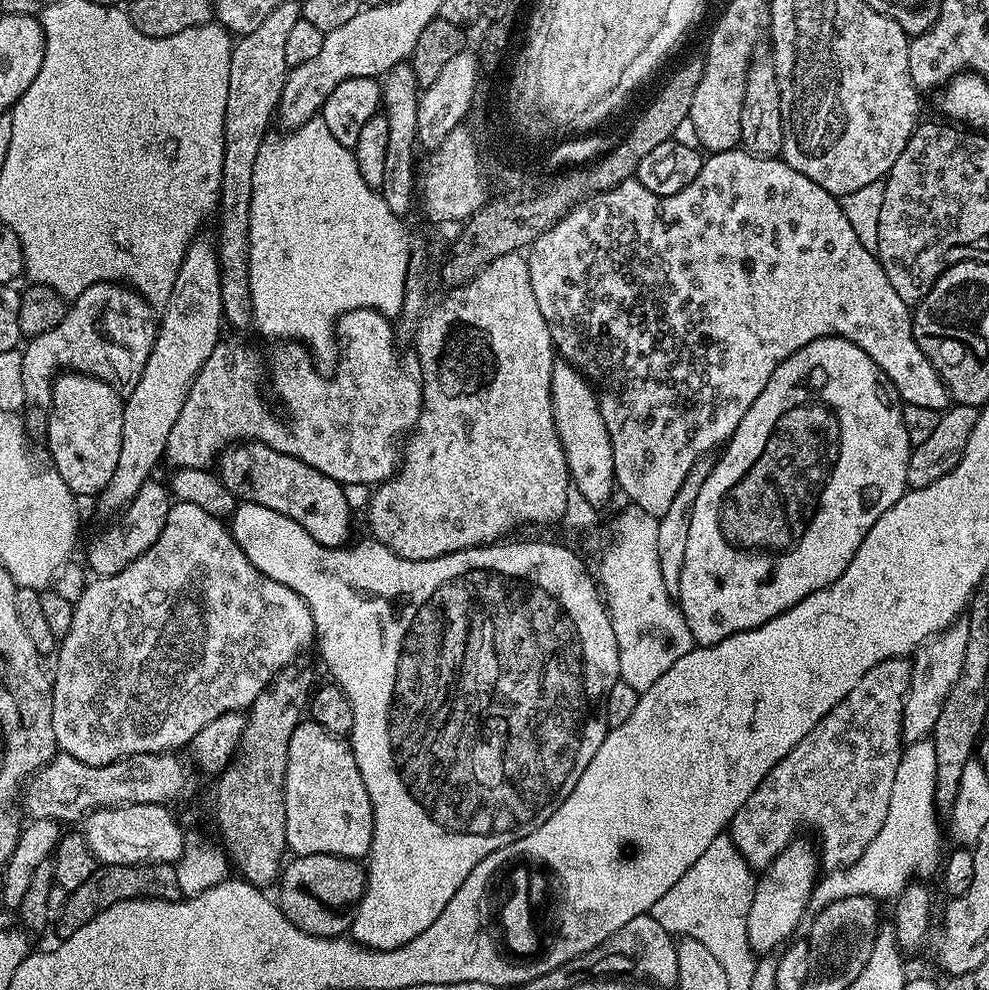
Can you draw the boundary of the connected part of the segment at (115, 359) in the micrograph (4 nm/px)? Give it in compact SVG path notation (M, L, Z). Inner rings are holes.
M115 282L91 284L81 296L71 301L66 318L54 326L54 330L46 330L46 334L31 337L23 345L22 382L26 386L26 424L29 429L47 425L48 409L52 407L52 382L63 372L78 372L81 376L93 376L106 382L121 394L127 394L138 386L138 378L142 378L142 370L146 366L146 358L150 358L150 350L156 341L158 327L153 305L143 296L133 292L131 288Z

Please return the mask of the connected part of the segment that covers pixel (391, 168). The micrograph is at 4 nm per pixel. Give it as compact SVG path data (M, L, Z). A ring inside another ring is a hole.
M405 62L391 68L382 80L382 115L390 122L390 139L386 145L386 167L378 191L386 206L390 206L390 211L401 218L407 217L407 212L411 210L412 196L414 200L418 188L418 162L412 158L412 151L418 148L419 101L420 92L411 63Z

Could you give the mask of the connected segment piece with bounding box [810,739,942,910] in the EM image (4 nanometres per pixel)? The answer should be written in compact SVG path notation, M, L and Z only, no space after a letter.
M931 739L919 740L907 745L901 751L898 762L898 774L894 774L894 791L890 793L890 810L886 810L886 822L882 822L882 830L874 834L874 842L862 850L858 862L843 870L832 870L819 877L812 891L811 907L819 910L830 902L850 898L851 896L874 896L877 901L895 898L906 885L913 883L914 878L928 878L932 871L939 869L942 864L940 856L940 824L936 821L938 809L934 798L934 782L936 781L936 763L934 762L934 746Z

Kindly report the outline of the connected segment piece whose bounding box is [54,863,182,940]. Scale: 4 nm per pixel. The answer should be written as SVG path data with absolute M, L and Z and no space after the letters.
M105 864L97 867L96 871L90 874L90 878L82 886L78 886L77 889L68 894L59 915L55 917L54 928L56 924L57 937L60 940L65 940L74 934L78 934L78 930L82 930L82 926L86 926L98 913L109 908L111 904L117 904L123 900L143 900L145 898L154 900L179 900L181 896L182 891L178 886L178 874L175 867L171 864Z

